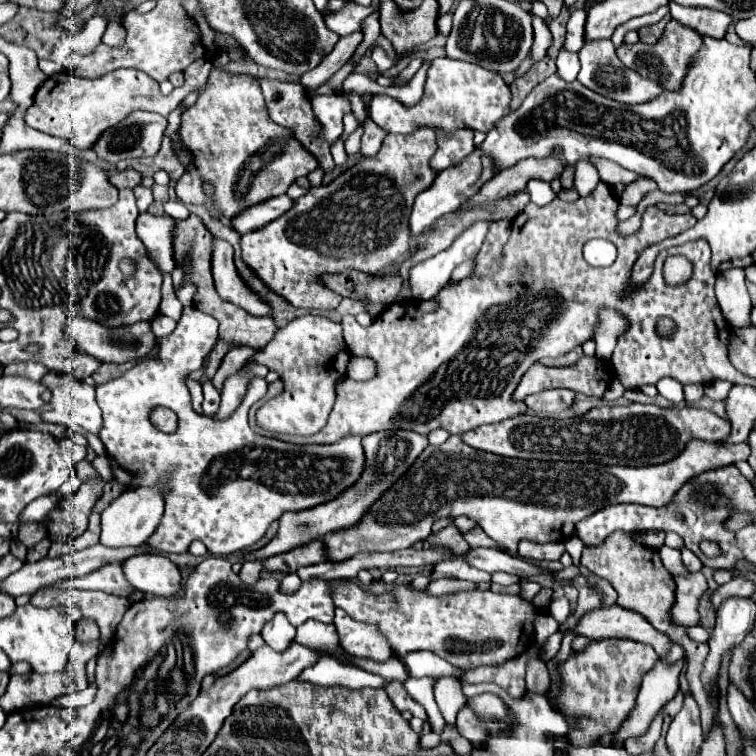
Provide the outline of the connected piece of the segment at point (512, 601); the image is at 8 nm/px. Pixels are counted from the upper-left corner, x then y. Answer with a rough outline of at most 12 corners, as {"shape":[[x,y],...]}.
{"shape":[[346,579],[334,605],[378,627],[396,657],[502,665],[534,637],[516,595]]}

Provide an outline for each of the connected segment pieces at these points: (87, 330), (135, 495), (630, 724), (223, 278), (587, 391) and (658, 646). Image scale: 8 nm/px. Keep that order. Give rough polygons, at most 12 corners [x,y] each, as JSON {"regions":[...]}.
{"regions":[[[70,313],[66,339],[106,363],[152,353],[152,319],[106,327]],[[164,485],[126,489],[102,511],[100,543],[144,545]],[[684,659],[658,661],[642,679],[638,707],[614,733],[614,747],[644,735],[654,715],[674,699]],[[214,237],[212,275],[222,299],[254,315],[270,307],[238,275],[228,241]],[[582,355],[570,367],[534,363],[514,399],[544,389],[602,397],[616,373]],[[620,605],[600,607],[568,631],[570,637],[624,637],[670,649],[642,615]]]}

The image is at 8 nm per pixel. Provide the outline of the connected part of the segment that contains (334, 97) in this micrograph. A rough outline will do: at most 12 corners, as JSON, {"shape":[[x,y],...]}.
{"shape":[[340,93],[314,97],[322,137],[334,143],[344,131],[350,103]]}

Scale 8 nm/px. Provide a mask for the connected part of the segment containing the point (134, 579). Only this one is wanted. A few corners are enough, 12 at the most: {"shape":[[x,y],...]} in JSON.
{"shape":[[164,555],[128,557],[122,569],[144,593],[180,591],[180,571]]}

